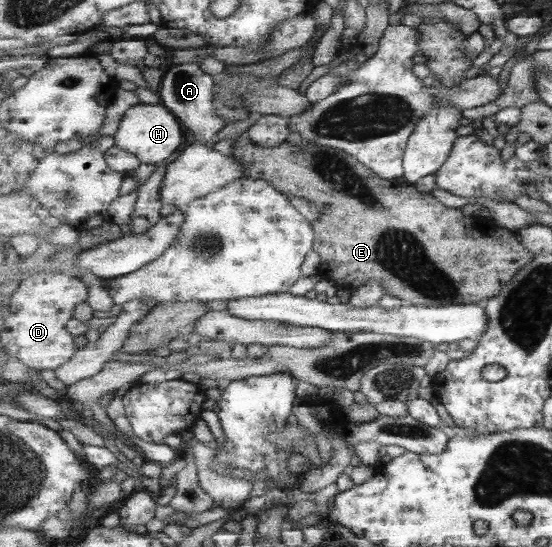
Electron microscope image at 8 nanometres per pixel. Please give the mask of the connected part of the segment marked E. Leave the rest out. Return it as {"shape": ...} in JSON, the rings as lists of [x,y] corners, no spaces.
{"shape":[[[246,131],[236,138],[233,155],[237,157],[237,160],[241,161],[241,164],[245,164],[245,168],[249,168],[246,175],[250,178],[264,179],[273,184],[273,187],[276,187],[279,191],[285,192],[288,196],[299,196],[317,203],[322,213],[321,218],[313,222],[316,230],[314,249],[321,257],[318,273],[322,279],[333,280],[337,286],[357,289],[370,281],[380,281],[380,283],[384,283],[387,294],[400,298],[403,304],[406,305],[411,304],[435,308],[447,305],[474,304],[483,301],[483,299],[489,300],[492,297],[497,297],[503,291],[503,288],[512,282],[518,270],[534,260],[534,253],[531,253],[520,242],[517,232],[502,227],[499,229],[498,226],[494,225],[491,217],[465,215],[465,212],[461,208],[446,207],[443,203],[437,201],[431,192],[419,192],[413,184],[383,179],[380,175],[371,171],[369,167],[366,167],[359,160],[353,158],[353,155],[341,149],[319,145],[318,143],[308,143],[306,141],[302,141],[300,147],[293,146],[288,142],[282,143],[277,147],[261,147],[252,142]]]}

